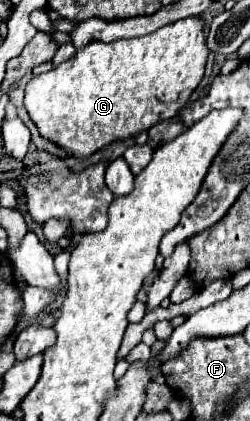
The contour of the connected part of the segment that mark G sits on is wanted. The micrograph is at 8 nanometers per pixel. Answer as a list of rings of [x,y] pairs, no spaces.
[[[201,16],[177,20],[141,38],[115,40],[109,44],[91,42],[83,50],[77,50],[71,60],[33,78],[25,88],[25,108],[45,140],[57,144],[75,158],[89,158],[115,140],[137,136],[159,122],[173,120],[199,86],[207,54]]]

